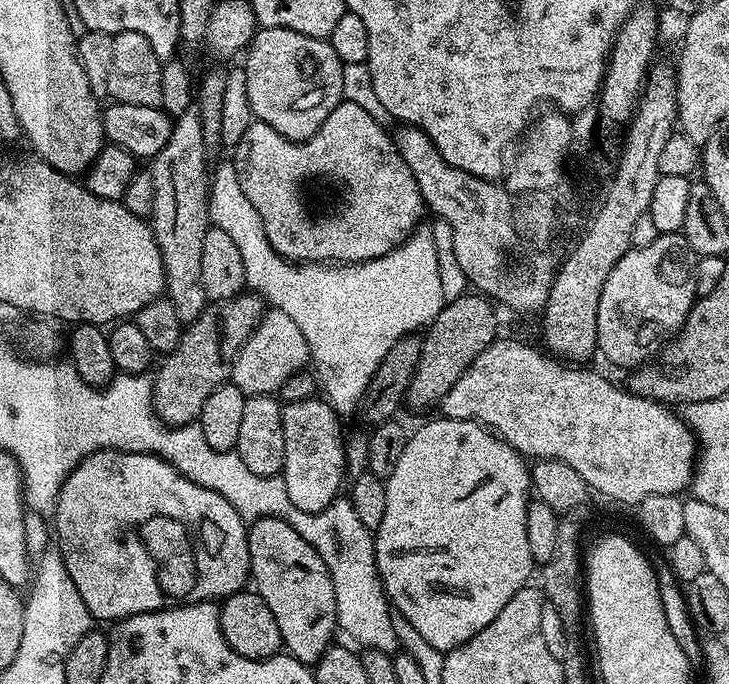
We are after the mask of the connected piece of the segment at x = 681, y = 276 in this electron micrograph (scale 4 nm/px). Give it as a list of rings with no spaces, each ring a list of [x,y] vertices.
[[[662,232],[650,246],[629,248],[627,254],[618,258],[606,286],[602,286],[602,298],[598,298],[598,342],[599,355],[605,356],[620,368],[635,370],[649,363],[661,351],[665,341],[675,340],[686,322],[692,305],[698,299],[696,291],[696,261],[692,248],[680,232]]]

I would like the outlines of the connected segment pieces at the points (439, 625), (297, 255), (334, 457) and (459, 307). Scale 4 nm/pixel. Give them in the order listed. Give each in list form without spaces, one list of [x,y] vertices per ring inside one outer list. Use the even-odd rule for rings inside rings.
[[[439,419],[422,425],[417,432],[413,431],[409,435],[406,450],[402,450],[402,458],[398,458],[398,466],[394,466],[394,474],[386,477],[386,514],[374,530],[374,543],[376,569],[384,584],[384,595],[388,597],[389,605],[398,613],[399,619],[404,619],[430,647],[437,648],[440,654],[447,654],[474,638],[478,630],[490,626],[490,622],[498,618],[502,606],[506,606],[506,602],[510,602],[510,598],[514,598],[514,594],[518,594],[518,590],[525,588],[531,581],[528,579],[532,576],[534,561],[530,554],[530,542],[526,542],[526,510],[530,503],[532,478],[525,457],[484,425],[474,420]]]
[[[345,99],[341,100],[338,106],[334,106],[334,110],[330,110],[326,122],[322,122],[322,126],[309,140],[287,140],[286,137],[278,134],[262,121],[253,119],[246,134],[242,134],[239,144],[235,145],[234,163],[238,178],[242,182],[242,190],[246,194],[246,198],[250,198],[250,206],[254,206],[254,210],[258,210],[258,218],[262,218],[262,226],[266,230],[266,238],[270,242],[270,246],[274,246],[274,250],[279,256],[293,262],[361,264],[363,260],[373,260],[379,256],[385,256],[388,252],[393,252],[399,244],[404,243],[412,235],[414,229],[421,223],[420,187],[414,174],[410,174],[410,166],[406,166],[402,154],[396,149],[395,139],[384,128],[387,127],[381,121],[370,118],[370,114],[366,114],[366,110],[362,110],[362,106],[354,106],[354,102]]]
[[[320,398],[283,405],[282,434],[286,438],[286,458],[282,475],[290,502],[294,502],[298,510],[321,512],[341,495],[340,483],[346,480],[346,436],[340,433],[340,423],[338,413]]]
[[[483,294],[460,296],[457,300],[449,299],[436,319],[428,325],[422,336],[422,354],[416,367],[414,378],[408,387],[407,407],[433,408],[439,405],[458,378],[498,339],[496,332],[496,312],[493,301]]]

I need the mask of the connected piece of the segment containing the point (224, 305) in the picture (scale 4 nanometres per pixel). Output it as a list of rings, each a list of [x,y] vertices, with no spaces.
[[[245,290],[234,298],[205,304],[199,318],[191,321],[185,327],[180,336],[179,346],[161,359],[164,361],[160,364],[160,373],[155,373],[152,381],[152,408],[156,412],[156,417],[163,424],[179,426],[199,421],[200,411],[206,402],[206,398],[210,398],[210,394],[214,394],[216,387],[229,379],[231,366],[236,361],[236,353],[248,341],[252,329],[262,319],[265,311],[265,301],[251,290]]]

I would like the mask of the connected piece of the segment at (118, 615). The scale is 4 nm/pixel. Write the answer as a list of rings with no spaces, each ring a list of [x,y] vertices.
[[[105,450],[90,454],[80,461],[76,468],[64,479],[64,485],[56,499],[54,513],[54,540],[66,570],[70,570],[70,578],[74,578],[74,586],[78,586],[78,594],[82,594],[82,602],[86,602],[86,610],[90,610],[93,621],[108,620],[115,622],[124,620],[134,614],[157,612],[159,608],[171,608],[178,604],[199,604],[209,598],[233,596],[249,583],[252,571],[252,559],[248,549],[248,530],[245,520],[240,517],[238,510],[222,498],[222,494],[214,494],[214,490],[206,490],[190,478],[180,475],[179,470],[170,466],[161,456],[151,456],[149,452],[114,452]]]

